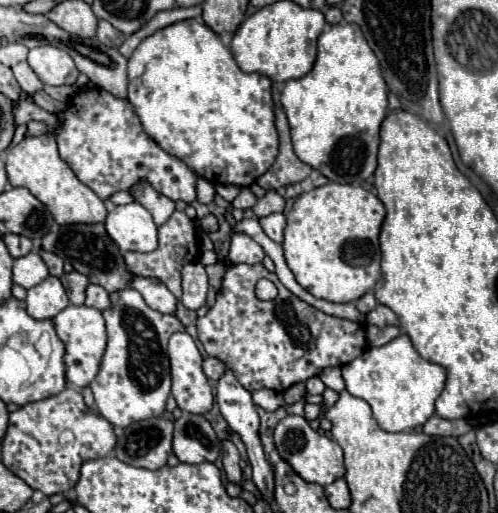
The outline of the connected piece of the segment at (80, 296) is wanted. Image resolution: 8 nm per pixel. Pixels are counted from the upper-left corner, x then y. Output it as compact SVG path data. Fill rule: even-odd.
M65 272L61 276L61 282L65 284L65 290L67 290L67 296L69 296L69 302L71 304L83 304L85 302L85 288L91 284L89 278L81 272Z

